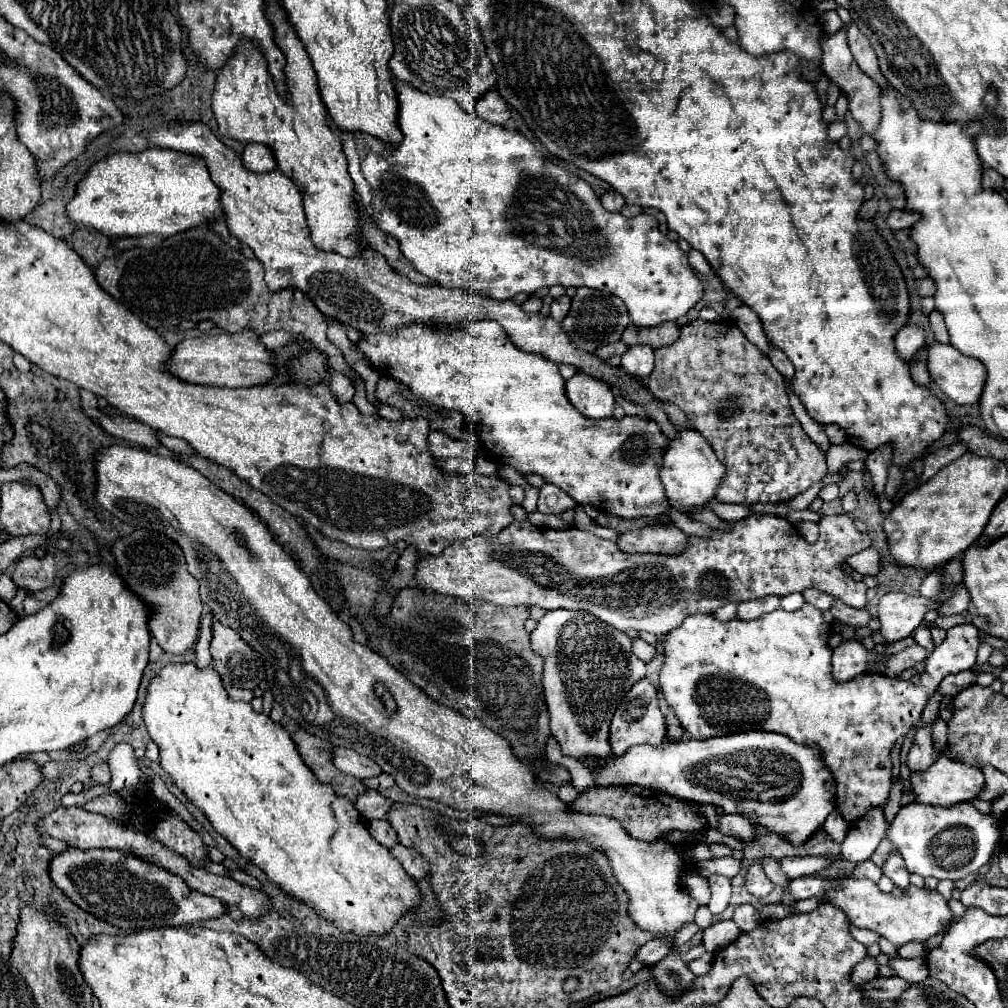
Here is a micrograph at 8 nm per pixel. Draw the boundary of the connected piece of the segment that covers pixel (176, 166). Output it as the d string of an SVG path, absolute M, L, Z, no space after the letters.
M145 149L139 153L111 153L97 161L77 183L73 199L65 205L75 225L91 227L107 237L143 237L161 233L171 237L189 227L221 217L219 189L209 177L203 159L171 149Z

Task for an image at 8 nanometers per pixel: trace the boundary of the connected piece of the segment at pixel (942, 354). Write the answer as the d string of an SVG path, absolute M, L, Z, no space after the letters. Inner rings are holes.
M927 343L923 347L927 355L927 371L935 385L957 405L973 405L979 401L985 367L979 359L967 357L951 345Z

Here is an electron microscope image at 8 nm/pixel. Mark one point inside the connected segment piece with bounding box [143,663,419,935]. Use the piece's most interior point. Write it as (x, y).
(243, 771)

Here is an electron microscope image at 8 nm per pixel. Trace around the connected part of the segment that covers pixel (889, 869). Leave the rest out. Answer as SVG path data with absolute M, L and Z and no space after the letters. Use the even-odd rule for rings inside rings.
M895 851L891 853L885 863L883 863L883 875L887 875L897 887L907 887L909 885L909 873L905 869L903 857Z

